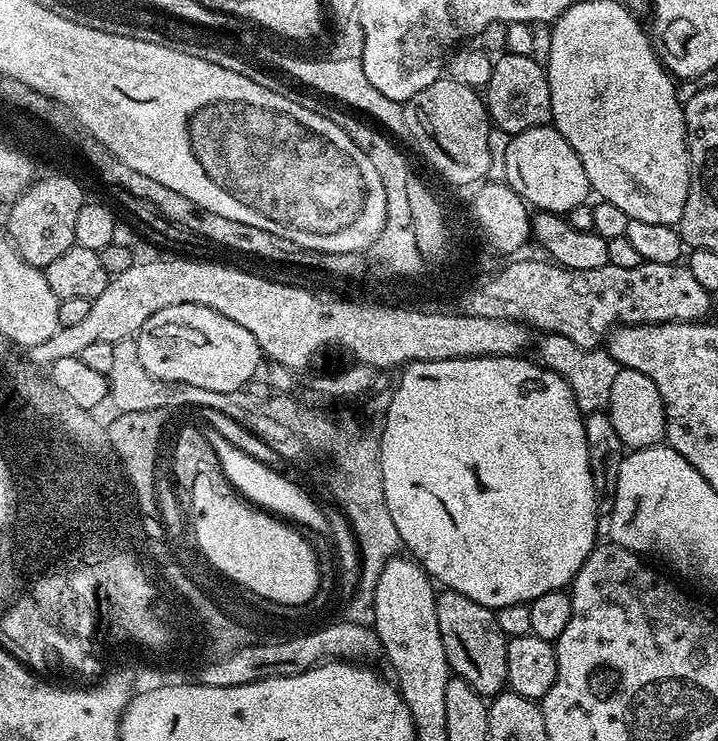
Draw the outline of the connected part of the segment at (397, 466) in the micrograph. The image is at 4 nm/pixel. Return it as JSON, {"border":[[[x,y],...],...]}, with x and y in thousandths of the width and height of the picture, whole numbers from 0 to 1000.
{"border":[[[731,483],[726,491],[638,491],[634,486],[578,486],[575,491],[567,493],[556,503],[556,506],[558,505],[557,514],[553,516],[552,524],[547,522],[545,525],[546,541],[543,543],[540,555],[533,557],[532,561],[532,568],[535,567],[535,583],[531,582],[528,584],[529,622],[532,623],[532,661],[538,661],[538,683],[543,683],[543,699],[549,699],[549,710],[554,710],[558,735],[567,744],[568,740],[574,744],[570,745],[572,754],[578,756],[609,789],[632,796],[638,802],[649,802],[649,807],[655,807],[660,812],[666,812],[671,818],[687,823],[699,818],[716,818],[717,815],[737,816],[744,807],[755,807],[755,802],[766,802],[767,799],[790,795],[805,775],[805,769],[811,769],[811,758],[816,758],[816,753],[833,733],[833,725],[830,725],[830,684],[833,684],[833,676],[827,667],[827,650],[822,645],[822,618],[816,613],[815,557],[809,556],[804,548],[794,520],[777,503],[766,503],[763,510],[752,518],[749,501],[741,502],[741,495],[747,490],[748,487],[741,483]]]}

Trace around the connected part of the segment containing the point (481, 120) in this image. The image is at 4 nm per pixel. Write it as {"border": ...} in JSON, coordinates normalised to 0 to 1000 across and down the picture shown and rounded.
{"border":[[[614,105],[604,116],[593,116],[593,121],[582,121],[577,132],[561,136],[561,144],[570,190],[579,193],[592,219],[613,232],[621,247],[662,250],[678,239],[674,236],[685,227],[688,173],[675,131],[664,120],[628,105]]]}

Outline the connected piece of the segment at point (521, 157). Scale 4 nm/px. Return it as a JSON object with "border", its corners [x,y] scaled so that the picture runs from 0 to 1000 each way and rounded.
{"border":[[[756,167],[727,175],[706,192],[701,242],[730,269],[731,275],[753,286],[788,289],[820,269],[822,250],[816,229],[811,229],[811,219],[805,208],[799,208],[799,197],[783,186],[773,170]]]}

